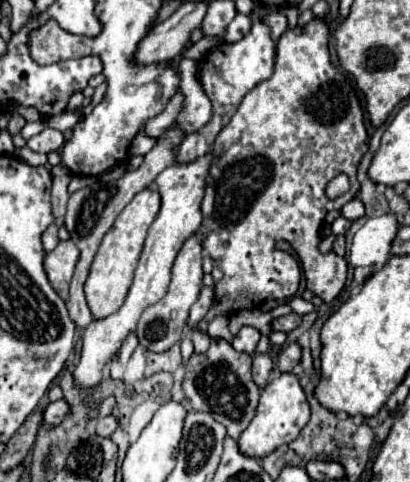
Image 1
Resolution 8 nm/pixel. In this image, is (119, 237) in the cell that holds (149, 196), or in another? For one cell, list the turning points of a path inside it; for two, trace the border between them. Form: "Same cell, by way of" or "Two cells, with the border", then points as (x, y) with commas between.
Same cell, by way of (136, 219)

